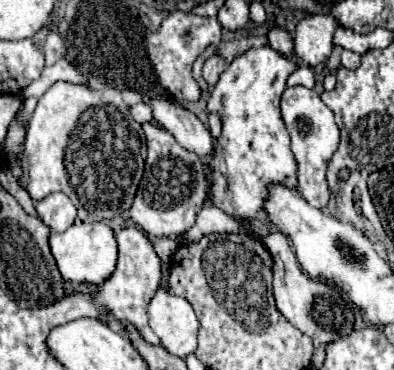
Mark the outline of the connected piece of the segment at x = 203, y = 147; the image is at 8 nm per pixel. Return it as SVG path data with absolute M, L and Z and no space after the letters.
M154 98L150 104L154 118L178 140L182 148L198 154L200 158L206 158L214 152L214 138L196 114L182 108L178 102L164 98Z

